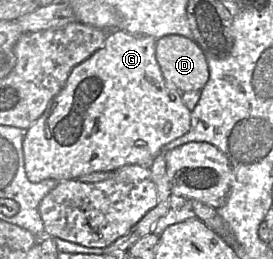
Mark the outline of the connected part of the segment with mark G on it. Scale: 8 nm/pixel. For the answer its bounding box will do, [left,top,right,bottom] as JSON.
[23,30,191,182]

